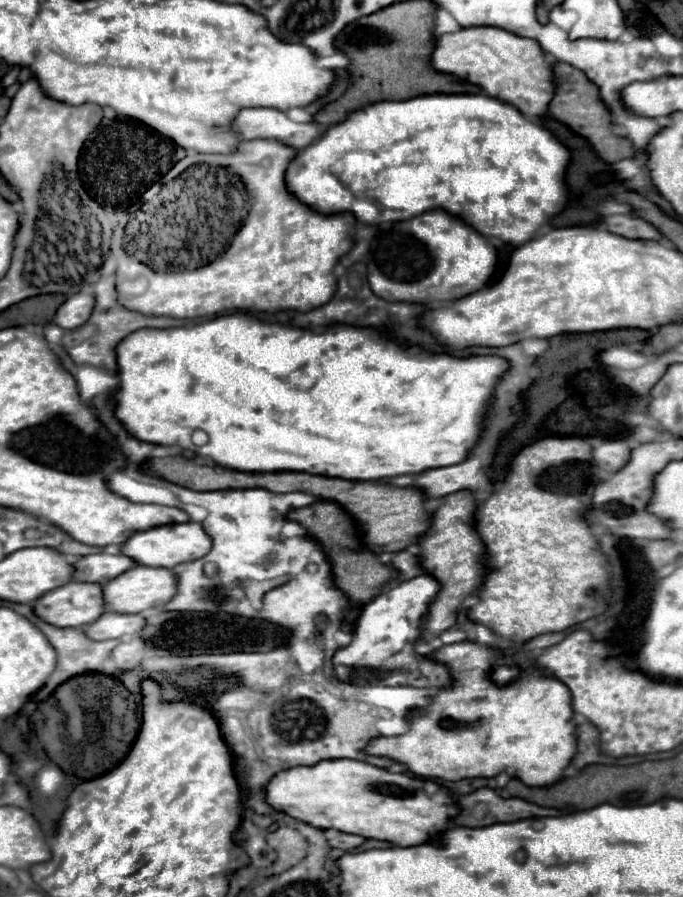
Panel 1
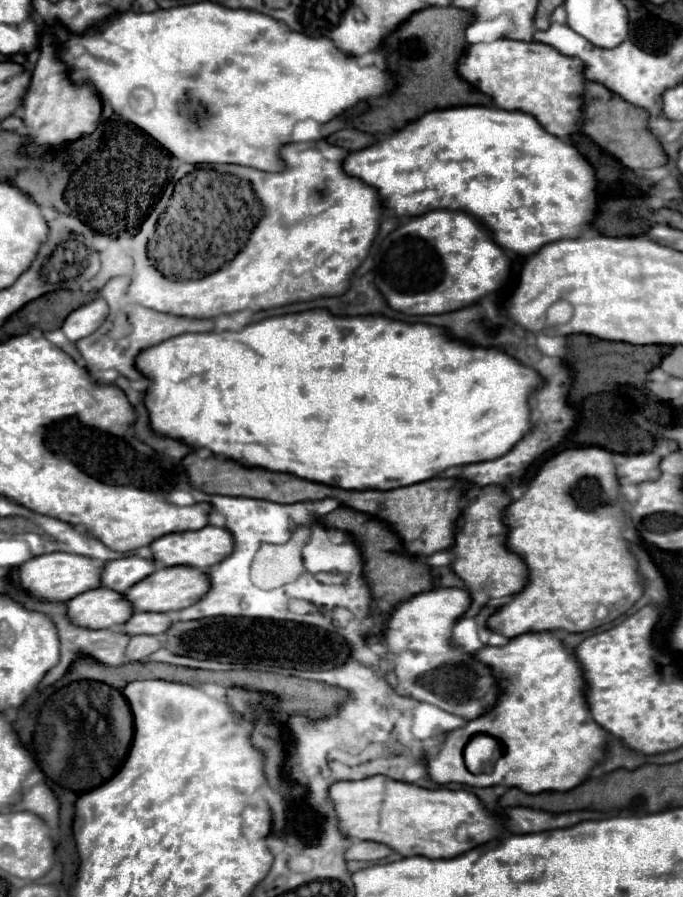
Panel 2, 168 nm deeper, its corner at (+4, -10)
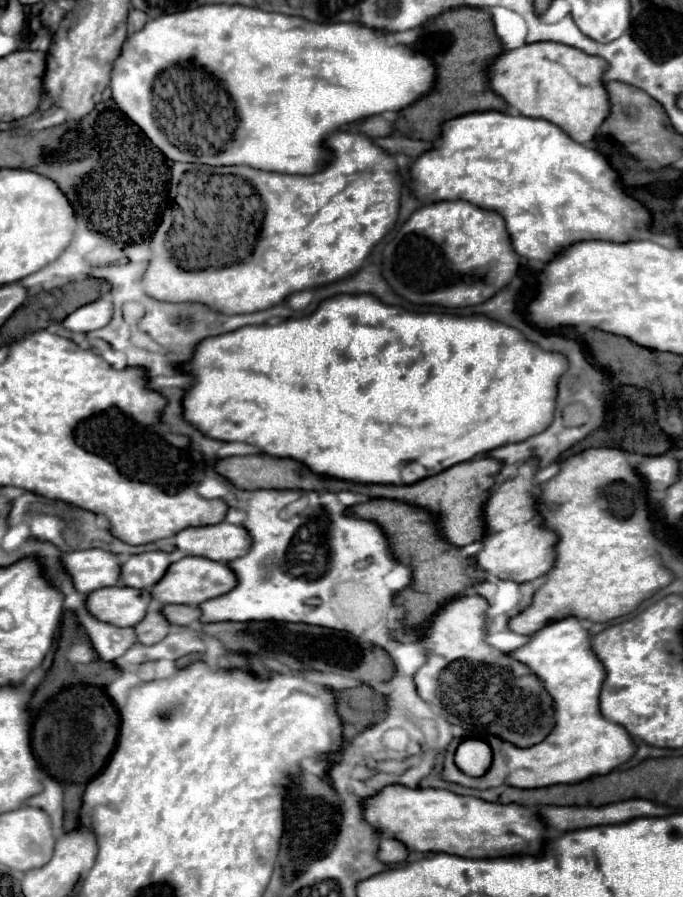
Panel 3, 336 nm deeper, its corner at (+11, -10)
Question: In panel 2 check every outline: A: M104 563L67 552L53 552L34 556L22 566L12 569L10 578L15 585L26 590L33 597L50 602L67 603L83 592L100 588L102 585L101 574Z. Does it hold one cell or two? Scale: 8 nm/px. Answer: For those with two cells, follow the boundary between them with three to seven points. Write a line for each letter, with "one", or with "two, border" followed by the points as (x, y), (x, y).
A: one

